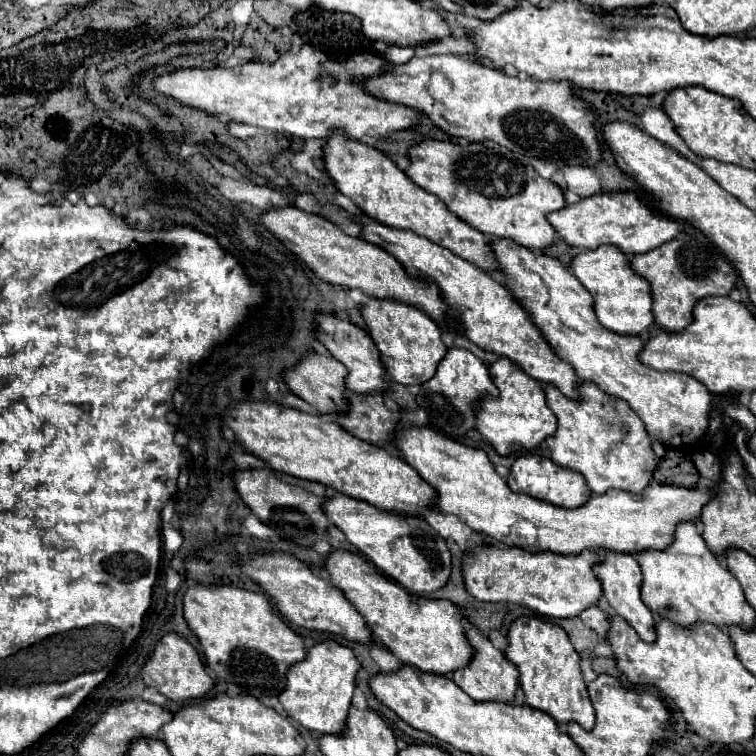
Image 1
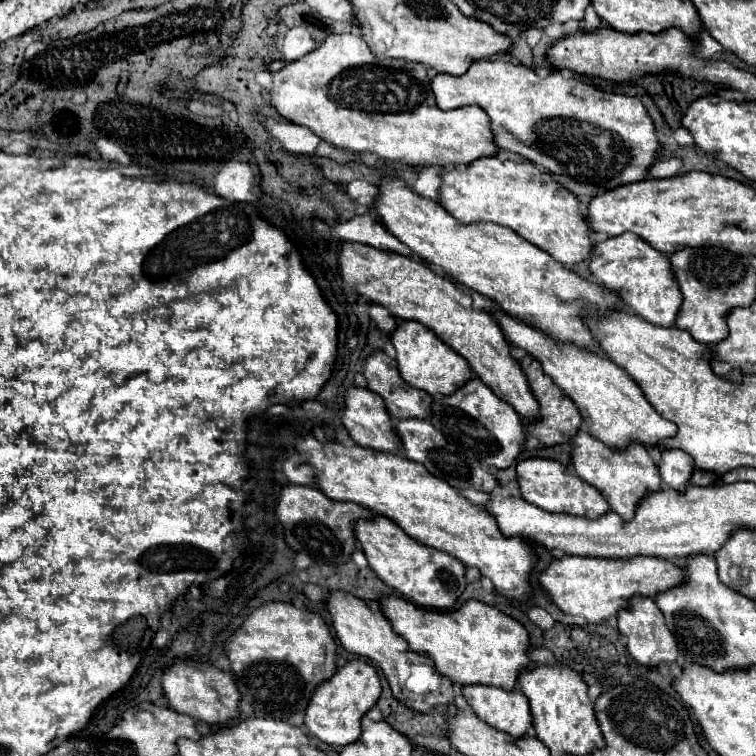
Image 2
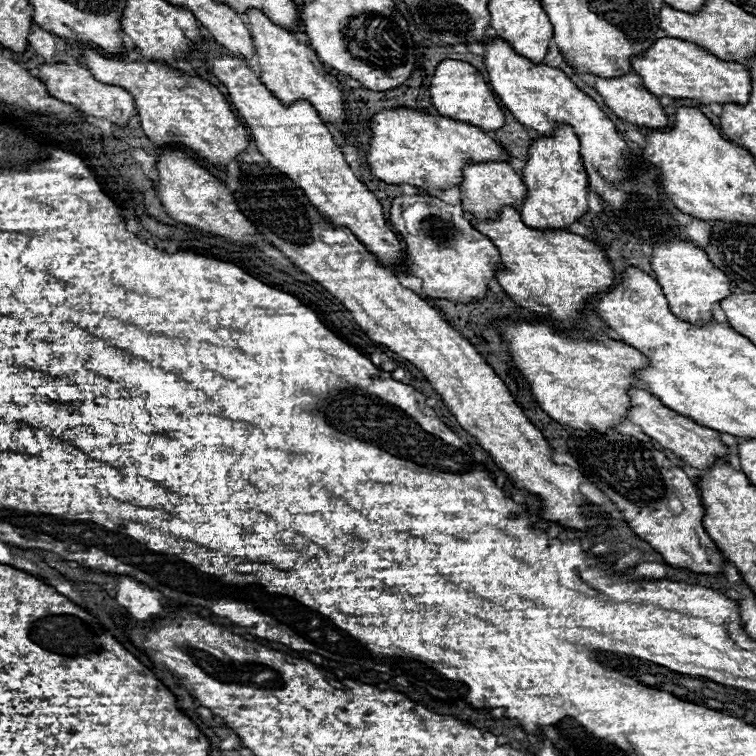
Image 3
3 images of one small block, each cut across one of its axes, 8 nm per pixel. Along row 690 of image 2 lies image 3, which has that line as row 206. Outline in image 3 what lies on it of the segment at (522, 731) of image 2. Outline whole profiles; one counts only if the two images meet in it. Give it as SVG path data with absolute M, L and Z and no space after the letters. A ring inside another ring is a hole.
M488 162L488 164L468 164L464 168L464 180L460 184L462 208L476 216L478 220L496 220L502 208L518 208L526 200L526 186L522 178L510 168L508 162Z

